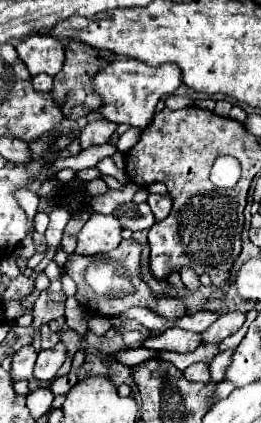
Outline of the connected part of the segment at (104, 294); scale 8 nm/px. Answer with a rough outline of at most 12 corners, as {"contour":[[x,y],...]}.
{"contour":[[133,239],[109,255],[69,255],[63,269],[89,313],[133,305],[181,317],[179,299],[155,299],[139,277]]}

